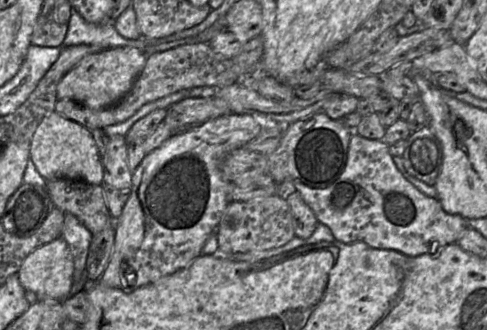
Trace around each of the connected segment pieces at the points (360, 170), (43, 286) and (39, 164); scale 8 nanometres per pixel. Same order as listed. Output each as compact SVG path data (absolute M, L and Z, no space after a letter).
M355 132L350 137L345 168L335 182L325 188L310 187L299 180L293 183L318 222L328 226L335 239L342 243L364 242L373 248L418 256L437 252L448 244L456 243L463 232L471 228L464 217L445 212L438 199L426 196L403 177L387 143L366 139Z
M59 237L32 251L23 261L17 272L21 285L27 292L32 292L37 299L52 298L64 300L72 290L74 273L73 256L66 241Z
M56 111L45 116L37 126L30 143L30 158L37 171L47 181L67 178L101 185L104 176L100 156L91 130L69 120Z

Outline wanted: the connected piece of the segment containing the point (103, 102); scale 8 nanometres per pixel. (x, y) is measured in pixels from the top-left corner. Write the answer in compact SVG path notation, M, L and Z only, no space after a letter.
M134 46L113 47L86 55L59 81L57 99L71 99L91 109L111 106L131 90L148 56Z

